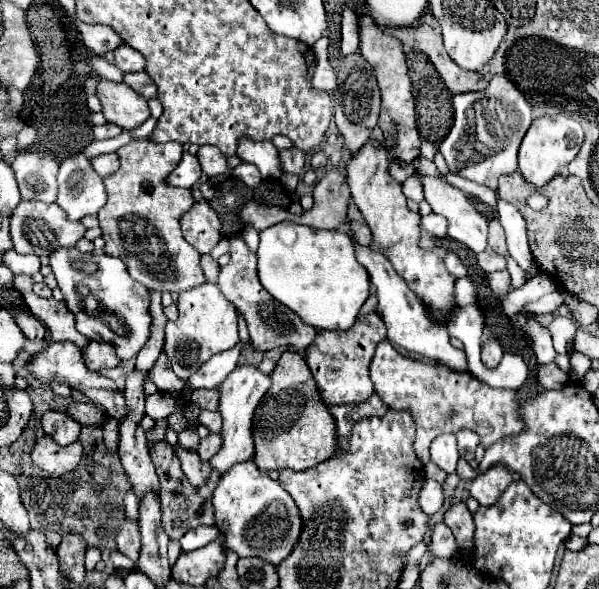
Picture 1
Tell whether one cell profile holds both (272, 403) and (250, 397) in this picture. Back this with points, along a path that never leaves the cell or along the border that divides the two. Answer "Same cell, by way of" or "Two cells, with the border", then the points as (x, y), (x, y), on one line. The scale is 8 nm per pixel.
Two cells, with the border (254, 459), (253, 418), (259, 402), (261, 402), (263, 396), (271, 387), (272, 380), (270, 375)

